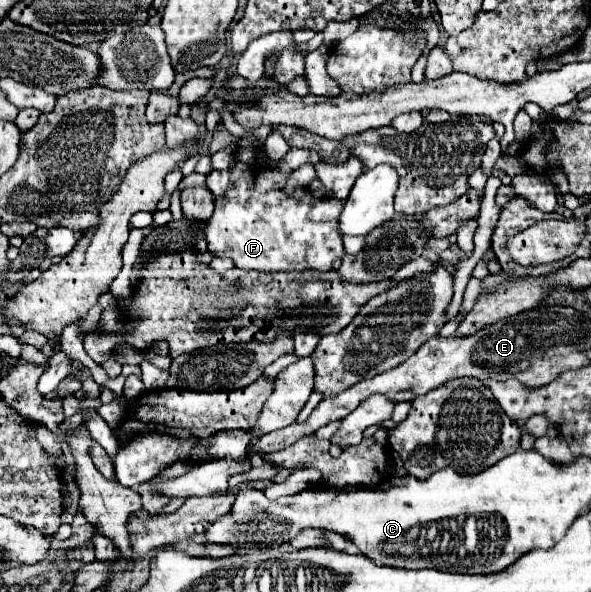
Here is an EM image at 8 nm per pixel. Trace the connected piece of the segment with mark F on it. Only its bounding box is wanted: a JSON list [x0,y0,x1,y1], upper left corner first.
[206,149,346,271]

